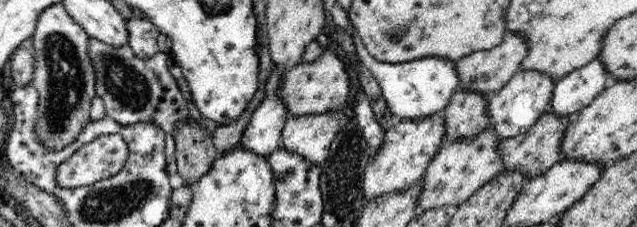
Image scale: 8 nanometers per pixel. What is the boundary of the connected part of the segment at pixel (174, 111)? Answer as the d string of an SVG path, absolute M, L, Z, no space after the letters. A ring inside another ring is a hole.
M93 37L89 39L89 60L95 68L96 95L104 103L107 117L121 122L122 126L151 122L163 129L166 133L164 152L169 178L171 178L171 183L176 184L179 176L173 133L187 122L190 116L188 101L170 73L168 67L170 56L170 54L158 52L150 59L143 60L135 56L129 45L118 49L97 41Z

